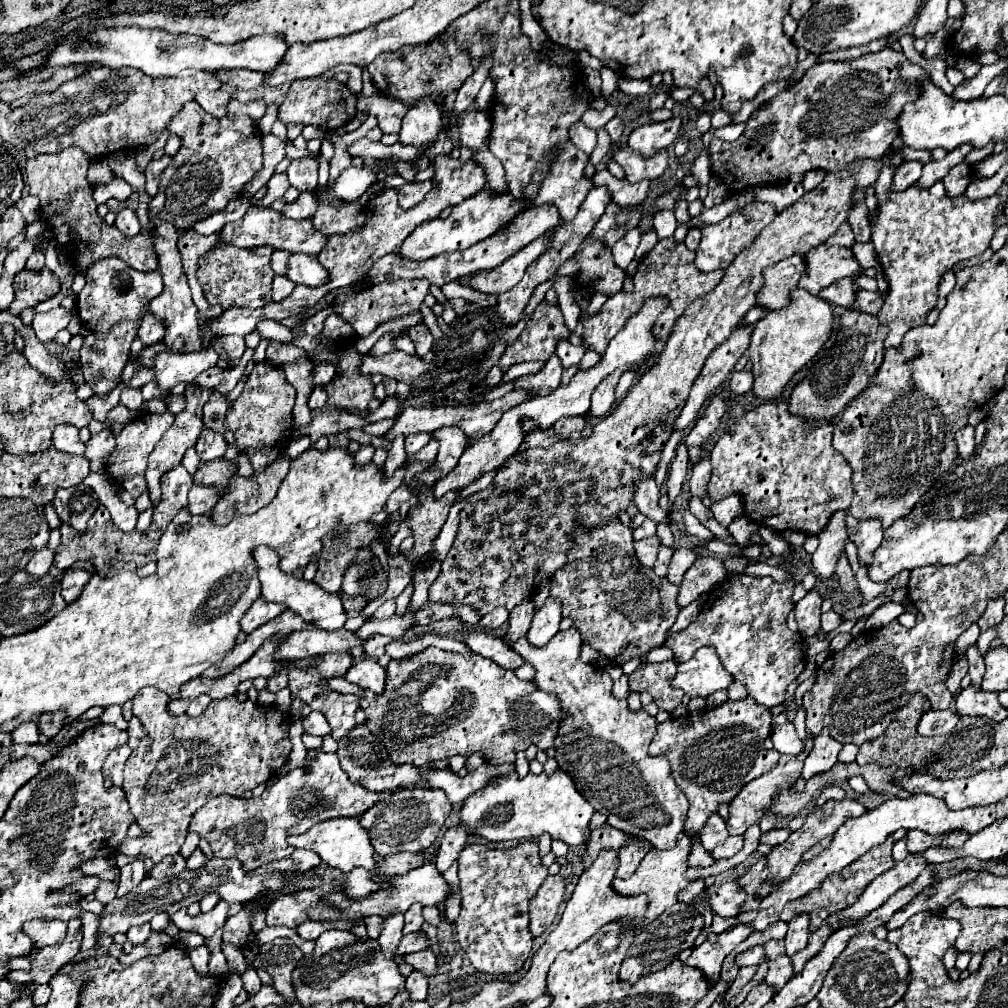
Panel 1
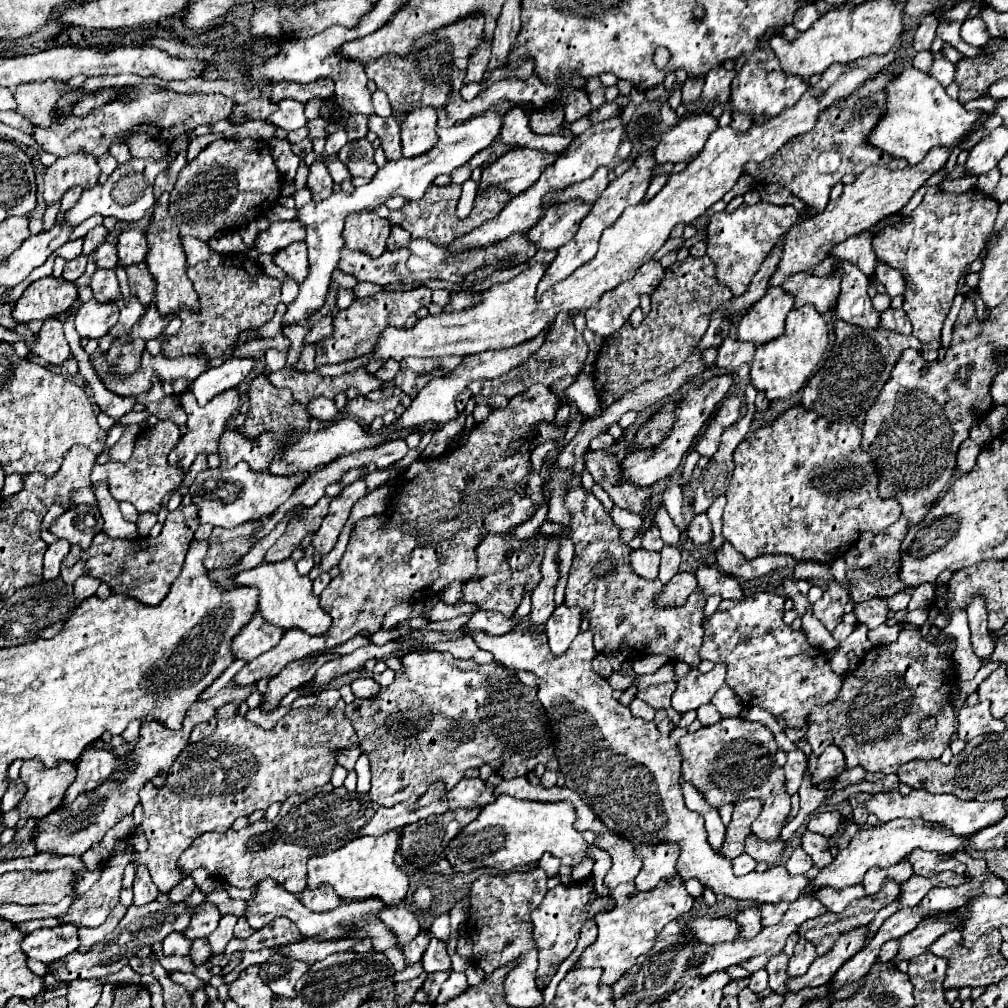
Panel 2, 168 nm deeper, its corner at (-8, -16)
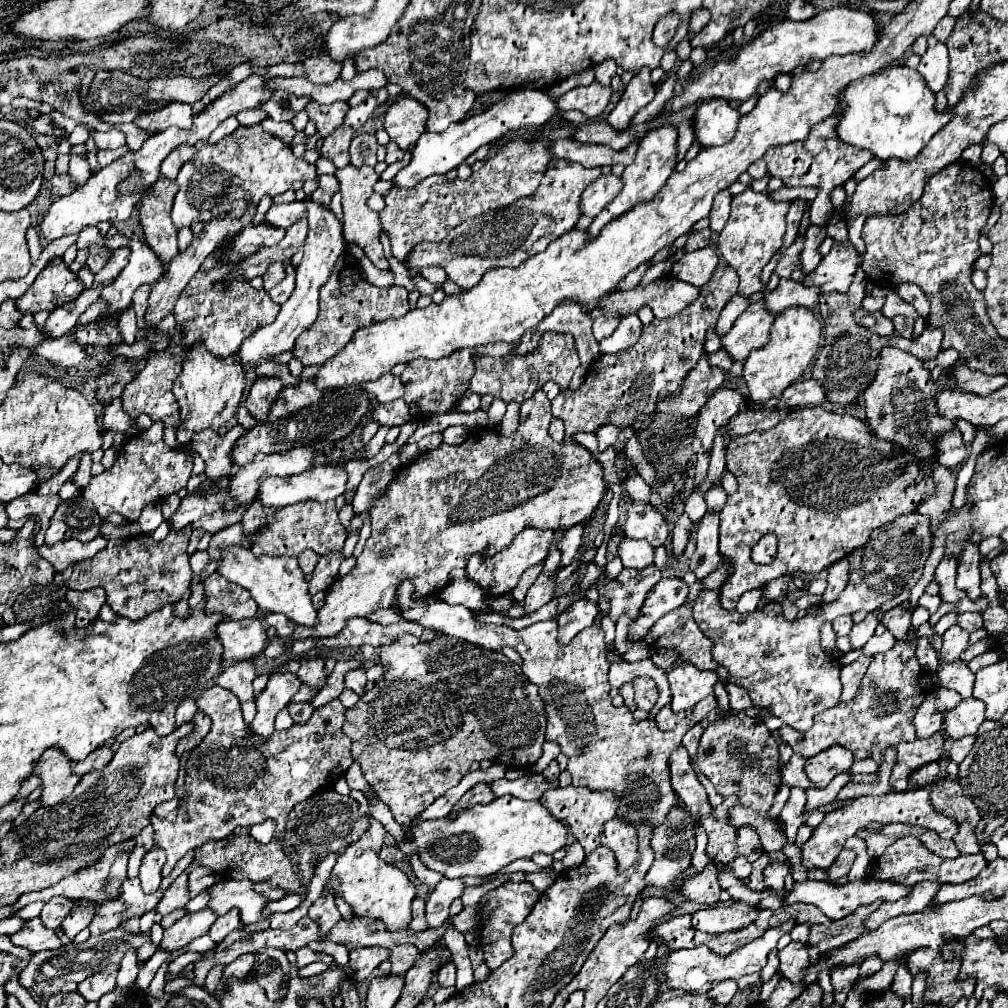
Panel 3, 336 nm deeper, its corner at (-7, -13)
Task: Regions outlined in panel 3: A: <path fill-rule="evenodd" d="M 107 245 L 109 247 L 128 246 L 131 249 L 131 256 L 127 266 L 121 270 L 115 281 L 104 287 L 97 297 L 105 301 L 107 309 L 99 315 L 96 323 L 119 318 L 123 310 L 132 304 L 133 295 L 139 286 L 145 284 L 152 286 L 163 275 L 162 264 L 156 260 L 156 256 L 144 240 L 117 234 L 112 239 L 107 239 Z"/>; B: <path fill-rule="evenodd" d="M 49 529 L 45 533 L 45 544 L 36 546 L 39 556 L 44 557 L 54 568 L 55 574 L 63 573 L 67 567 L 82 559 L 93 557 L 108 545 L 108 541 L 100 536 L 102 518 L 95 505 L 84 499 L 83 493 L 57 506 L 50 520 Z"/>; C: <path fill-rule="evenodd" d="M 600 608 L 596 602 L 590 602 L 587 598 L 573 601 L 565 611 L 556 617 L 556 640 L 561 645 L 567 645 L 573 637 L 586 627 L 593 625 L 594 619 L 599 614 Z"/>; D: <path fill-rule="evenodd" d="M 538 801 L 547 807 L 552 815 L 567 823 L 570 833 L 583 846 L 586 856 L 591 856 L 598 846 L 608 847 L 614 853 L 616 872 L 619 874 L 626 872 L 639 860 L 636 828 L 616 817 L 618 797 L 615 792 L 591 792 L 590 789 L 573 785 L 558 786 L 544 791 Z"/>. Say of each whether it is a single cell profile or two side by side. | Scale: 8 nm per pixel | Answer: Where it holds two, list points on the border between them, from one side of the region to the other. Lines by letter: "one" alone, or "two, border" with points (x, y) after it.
A: one
B: two, border (99, 535), (97, 534), (88, 541), (67, 538), (54, 544), (45, 544)
C: one
D: two, border (615, 817), (611, 818), (603, 826), (598, 837), (600, 845)

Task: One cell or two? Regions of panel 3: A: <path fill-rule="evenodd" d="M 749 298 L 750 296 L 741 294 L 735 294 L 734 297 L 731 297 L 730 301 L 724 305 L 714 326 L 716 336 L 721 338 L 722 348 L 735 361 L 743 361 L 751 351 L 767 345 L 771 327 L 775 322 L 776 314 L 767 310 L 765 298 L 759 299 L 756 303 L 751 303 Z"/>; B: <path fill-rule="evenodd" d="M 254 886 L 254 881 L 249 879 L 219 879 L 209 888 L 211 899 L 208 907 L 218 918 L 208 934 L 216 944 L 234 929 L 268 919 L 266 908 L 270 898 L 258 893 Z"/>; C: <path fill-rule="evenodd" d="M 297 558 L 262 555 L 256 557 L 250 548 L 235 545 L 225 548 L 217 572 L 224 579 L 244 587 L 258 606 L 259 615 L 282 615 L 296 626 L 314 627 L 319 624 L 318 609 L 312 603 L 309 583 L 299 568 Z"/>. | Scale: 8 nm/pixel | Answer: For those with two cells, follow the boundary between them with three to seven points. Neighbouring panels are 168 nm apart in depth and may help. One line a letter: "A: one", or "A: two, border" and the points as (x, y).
A: two, border (751, 303), (732, 323), (722, 338)
B: two, border (218, 916), (234, 907), (239, 913), (239, 921), (242, 926)
C: one

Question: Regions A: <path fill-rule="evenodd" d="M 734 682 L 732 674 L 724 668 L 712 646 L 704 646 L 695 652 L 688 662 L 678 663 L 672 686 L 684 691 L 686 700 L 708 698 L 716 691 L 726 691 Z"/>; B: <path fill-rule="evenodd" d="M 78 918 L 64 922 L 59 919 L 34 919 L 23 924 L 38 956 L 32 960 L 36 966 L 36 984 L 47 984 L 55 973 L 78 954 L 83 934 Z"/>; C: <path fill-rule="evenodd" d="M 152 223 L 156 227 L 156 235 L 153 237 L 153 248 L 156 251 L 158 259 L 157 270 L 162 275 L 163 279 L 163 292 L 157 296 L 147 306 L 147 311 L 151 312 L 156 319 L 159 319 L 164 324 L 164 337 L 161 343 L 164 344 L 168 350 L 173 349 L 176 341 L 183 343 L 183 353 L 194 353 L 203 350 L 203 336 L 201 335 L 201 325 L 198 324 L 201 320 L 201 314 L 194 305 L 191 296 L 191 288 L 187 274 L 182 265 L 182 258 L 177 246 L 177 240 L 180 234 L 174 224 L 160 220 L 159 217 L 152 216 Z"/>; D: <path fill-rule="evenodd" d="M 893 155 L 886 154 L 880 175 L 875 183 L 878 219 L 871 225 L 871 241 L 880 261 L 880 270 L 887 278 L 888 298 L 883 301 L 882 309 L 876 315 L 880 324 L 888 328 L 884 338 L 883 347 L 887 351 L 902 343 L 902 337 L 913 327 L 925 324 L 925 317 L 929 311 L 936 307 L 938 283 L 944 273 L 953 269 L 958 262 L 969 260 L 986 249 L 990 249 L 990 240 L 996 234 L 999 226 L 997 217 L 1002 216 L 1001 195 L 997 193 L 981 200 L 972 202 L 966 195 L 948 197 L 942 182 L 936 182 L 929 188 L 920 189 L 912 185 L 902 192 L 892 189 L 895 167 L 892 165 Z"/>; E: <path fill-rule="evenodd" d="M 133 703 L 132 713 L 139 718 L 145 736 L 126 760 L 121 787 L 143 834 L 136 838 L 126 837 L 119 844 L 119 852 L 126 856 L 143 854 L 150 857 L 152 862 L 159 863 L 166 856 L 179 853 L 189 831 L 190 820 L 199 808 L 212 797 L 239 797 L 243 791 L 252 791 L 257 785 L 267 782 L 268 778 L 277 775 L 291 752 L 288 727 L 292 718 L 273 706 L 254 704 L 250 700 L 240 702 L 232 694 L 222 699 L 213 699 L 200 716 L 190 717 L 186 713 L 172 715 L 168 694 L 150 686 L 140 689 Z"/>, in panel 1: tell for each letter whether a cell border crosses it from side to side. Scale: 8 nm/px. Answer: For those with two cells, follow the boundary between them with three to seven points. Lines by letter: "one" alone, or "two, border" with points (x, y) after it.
A: one
B: two, border (67, 922), (66, 936), (59, 944), (37, 949)
C: one
D: one
E: one

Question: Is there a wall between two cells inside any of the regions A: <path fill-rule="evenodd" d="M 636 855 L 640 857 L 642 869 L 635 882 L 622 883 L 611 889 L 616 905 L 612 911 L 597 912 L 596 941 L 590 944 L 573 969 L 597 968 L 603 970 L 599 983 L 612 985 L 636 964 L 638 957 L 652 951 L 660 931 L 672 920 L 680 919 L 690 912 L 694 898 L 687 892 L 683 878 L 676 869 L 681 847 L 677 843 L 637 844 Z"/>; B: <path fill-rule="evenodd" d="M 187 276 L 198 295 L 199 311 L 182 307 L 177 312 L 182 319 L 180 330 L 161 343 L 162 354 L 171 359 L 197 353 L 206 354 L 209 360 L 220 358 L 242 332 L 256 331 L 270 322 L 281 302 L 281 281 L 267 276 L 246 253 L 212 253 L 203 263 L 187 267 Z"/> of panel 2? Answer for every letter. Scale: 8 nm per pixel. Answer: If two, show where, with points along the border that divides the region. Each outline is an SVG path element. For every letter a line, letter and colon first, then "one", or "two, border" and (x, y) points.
A: two, border (678, 875), (670, 881), (662, 880), (648, 891), (639, 890), (634, 882)
B: one

